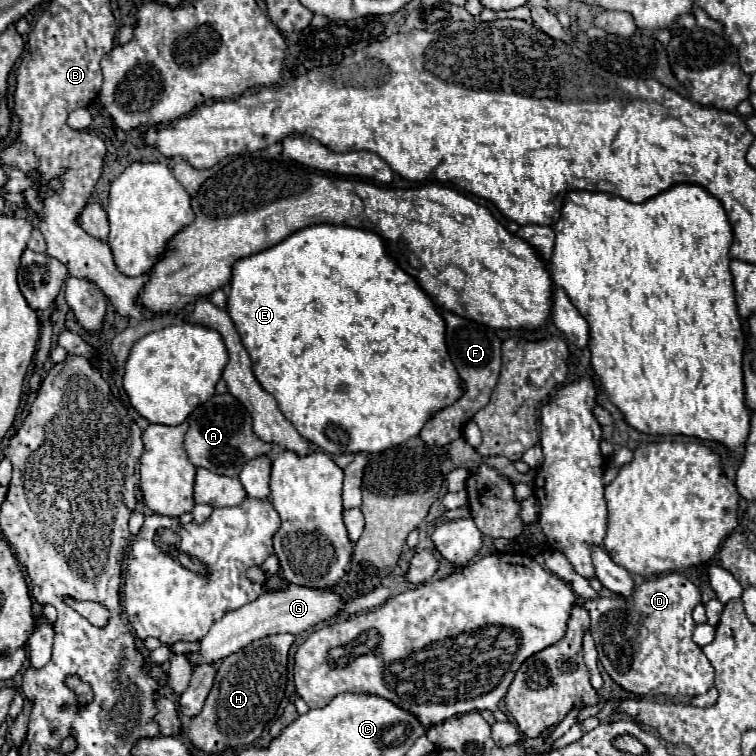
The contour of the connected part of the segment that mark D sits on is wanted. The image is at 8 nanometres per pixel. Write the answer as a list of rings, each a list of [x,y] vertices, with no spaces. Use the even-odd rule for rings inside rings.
[[[670,572],[656,580],[644,582],[634,590],[630,598],[616,596],[616,598],[598,598],[584,602],[584,608],[592,618],[590,632],[596,640],[600,662],[604,670],[610,674],[610,678],[624,690],[638,696],[666,694],[666,696],[694,698],[698,694],[706,694],[714,686],[714,668],[710,666],[702,648],[692,640],[692,632],[696,626],[692,620],[692,610],[700,602],[702,598],[698,586],[690,578],[678,572]]]

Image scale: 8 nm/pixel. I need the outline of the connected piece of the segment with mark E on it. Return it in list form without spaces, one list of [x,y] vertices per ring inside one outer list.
[[[316,224],[304,230],[294,232],[278,246],[268,248],[264,252],[252,254],[234,262],[232,266],[232,280],[230,280],[230,294],[228,294],[228,314],[242,338],[244,348],[252,360],[252,372],[260,386],[270,392],[282,414],[294,424],[300,434],[316,444],[326,454],[356,454],[356,452],[384,452],[394,448],[412,436],[418,436],[424,422],[430,418],[432,412],[456,402],[462,394],[460,378],[446,354],[446,340],[444,340],[444,322],[438,314],[434,302],[426,296],[426,292],[410,278],[404,270],[394,266],[394,260],[386,254],[382,246],[382,238],[370,230],[350,228],[350,226],[336,226],[336,224]]]

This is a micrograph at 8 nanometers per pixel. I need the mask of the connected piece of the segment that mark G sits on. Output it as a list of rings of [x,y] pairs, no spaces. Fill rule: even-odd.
[[[288,586],[286,590],[280,592],[266,592],[258,600],[224,614],[206,638],[200,640],[200,652],[190,654],[192,664],[202,664],[202,662],[218,662],[242,648],[246,648],[250,642],[258,638],[266,638],[270,634],[300,634],[304,630],[310,630],[312,626],[334,618],[334,614],[344,606],[342,598],[334,590],[310,590],[304,586]]]

